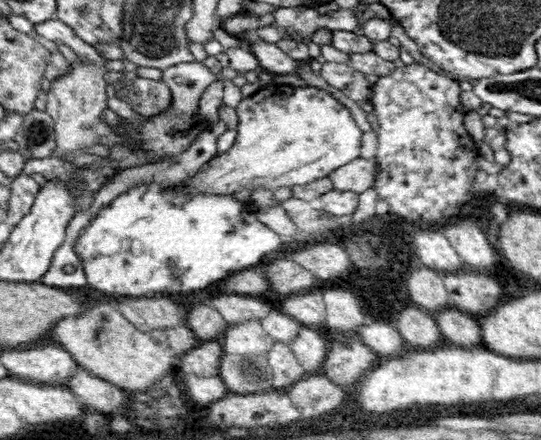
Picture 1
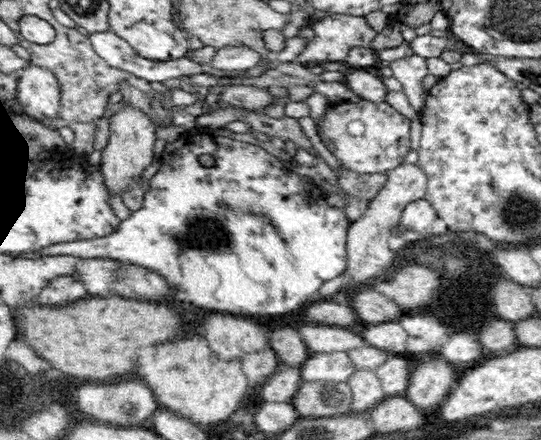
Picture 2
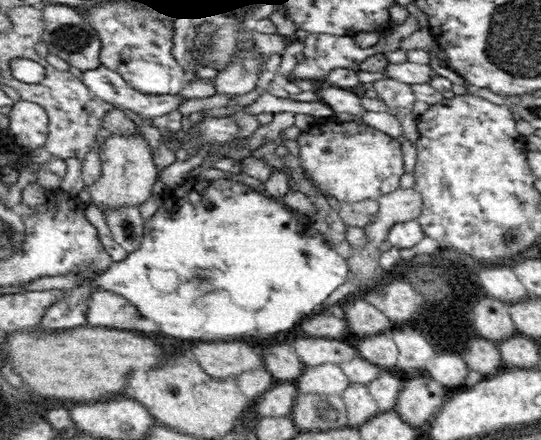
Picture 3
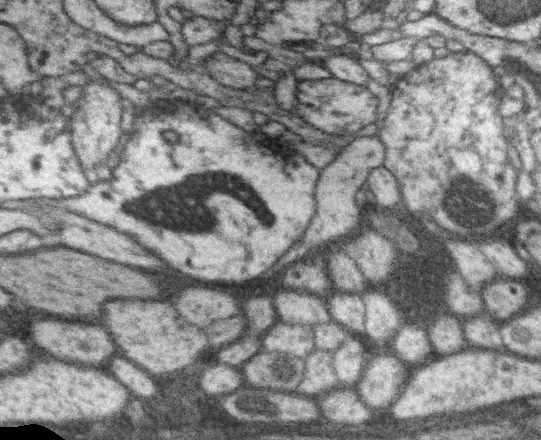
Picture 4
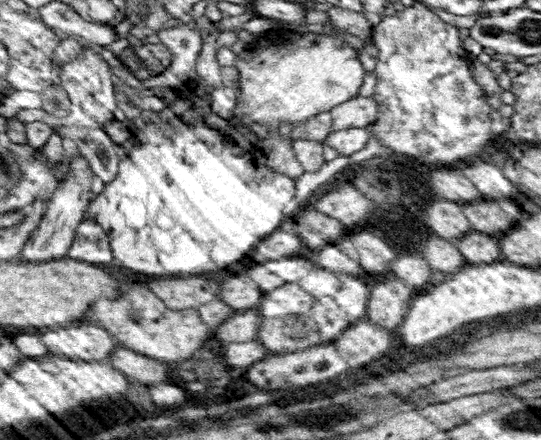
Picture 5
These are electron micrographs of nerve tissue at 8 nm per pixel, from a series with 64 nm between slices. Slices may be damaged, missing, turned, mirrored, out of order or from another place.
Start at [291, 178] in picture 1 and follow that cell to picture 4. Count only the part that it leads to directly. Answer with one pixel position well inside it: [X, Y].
[340, 107]

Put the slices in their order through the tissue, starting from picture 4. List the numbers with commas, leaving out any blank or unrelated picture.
4, 2, 3, 5, 1

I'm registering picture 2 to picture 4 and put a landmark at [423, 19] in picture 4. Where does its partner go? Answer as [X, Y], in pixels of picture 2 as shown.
[439, 36]

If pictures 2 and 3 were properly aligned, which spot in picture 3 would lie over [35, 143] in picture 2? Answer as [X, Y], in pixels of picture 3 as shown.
[24, 177]

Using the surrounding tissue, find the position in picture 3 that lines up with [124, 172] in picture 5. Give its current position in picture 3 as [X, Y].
[153, 242]

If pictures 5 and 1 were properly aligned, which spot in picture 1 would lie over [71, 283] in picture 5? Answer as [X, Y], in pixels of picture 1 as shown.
[38, 308]

